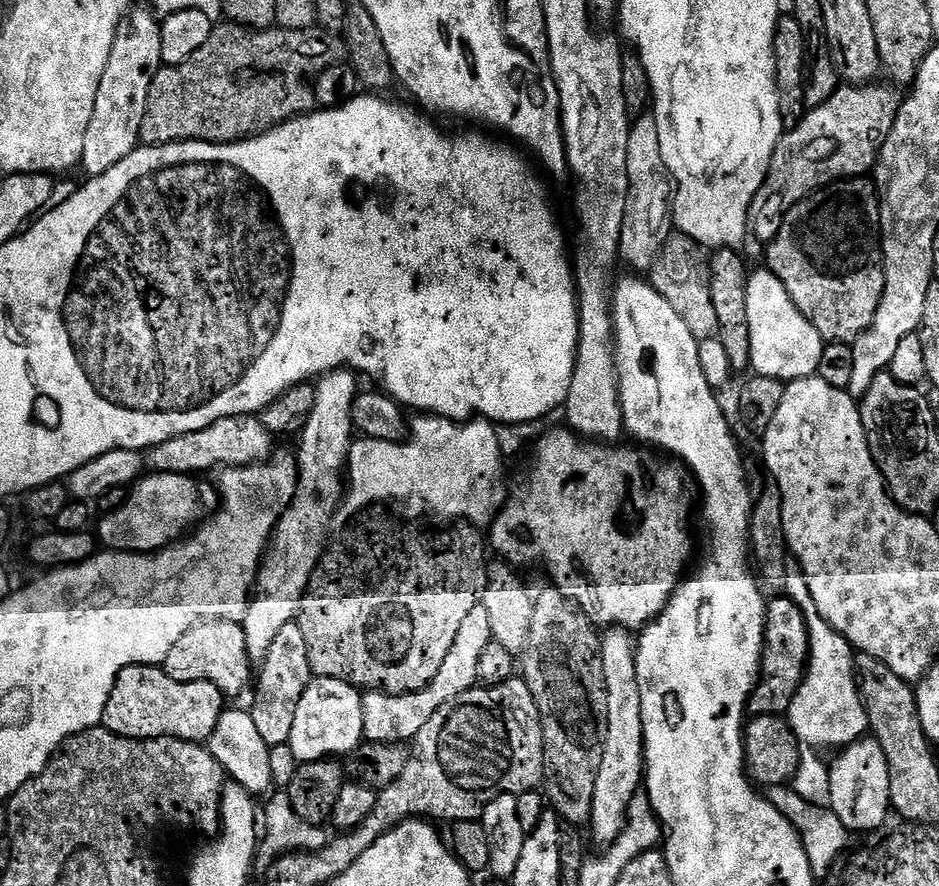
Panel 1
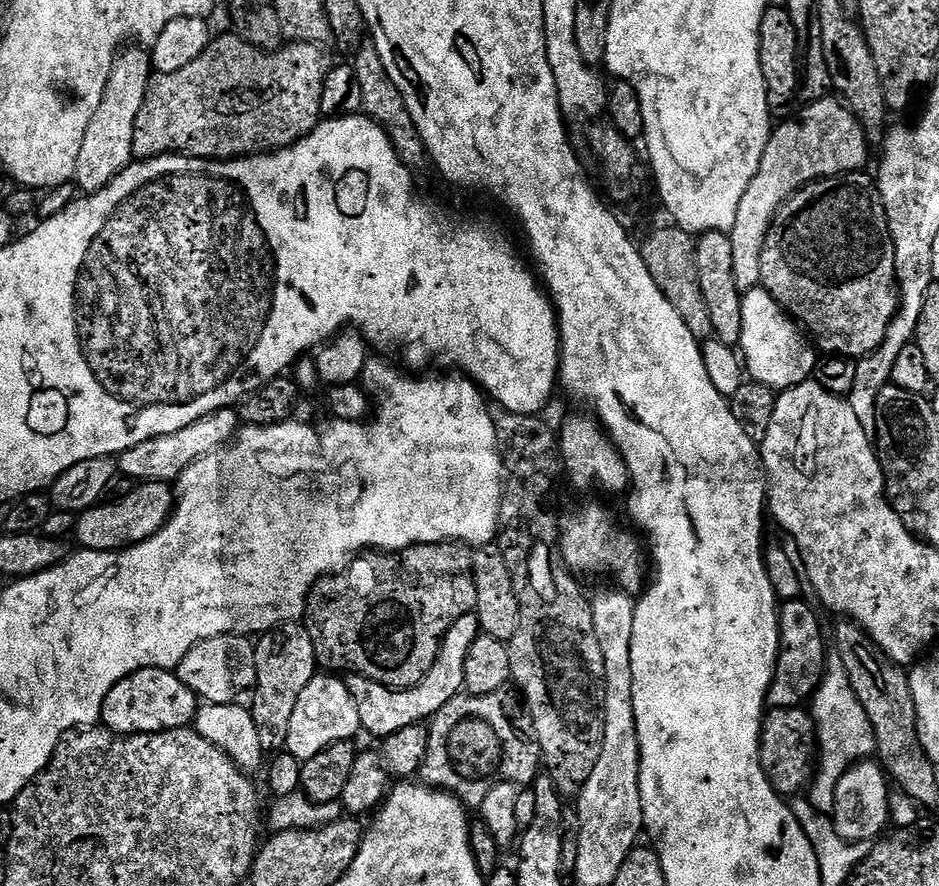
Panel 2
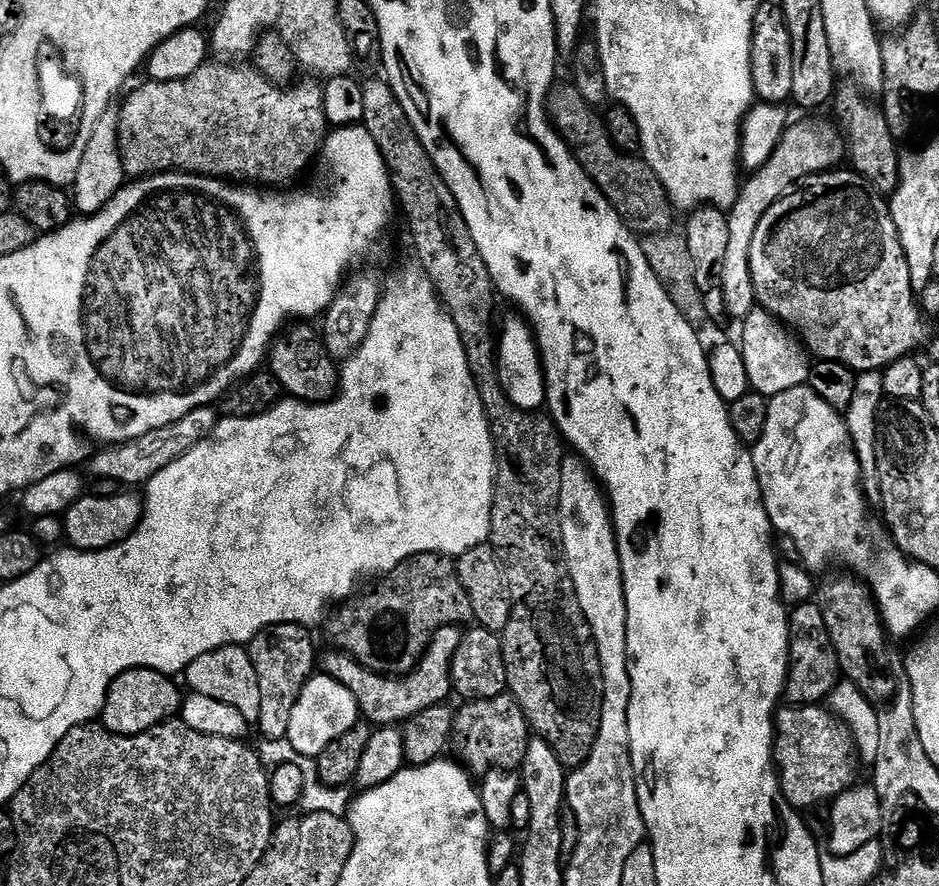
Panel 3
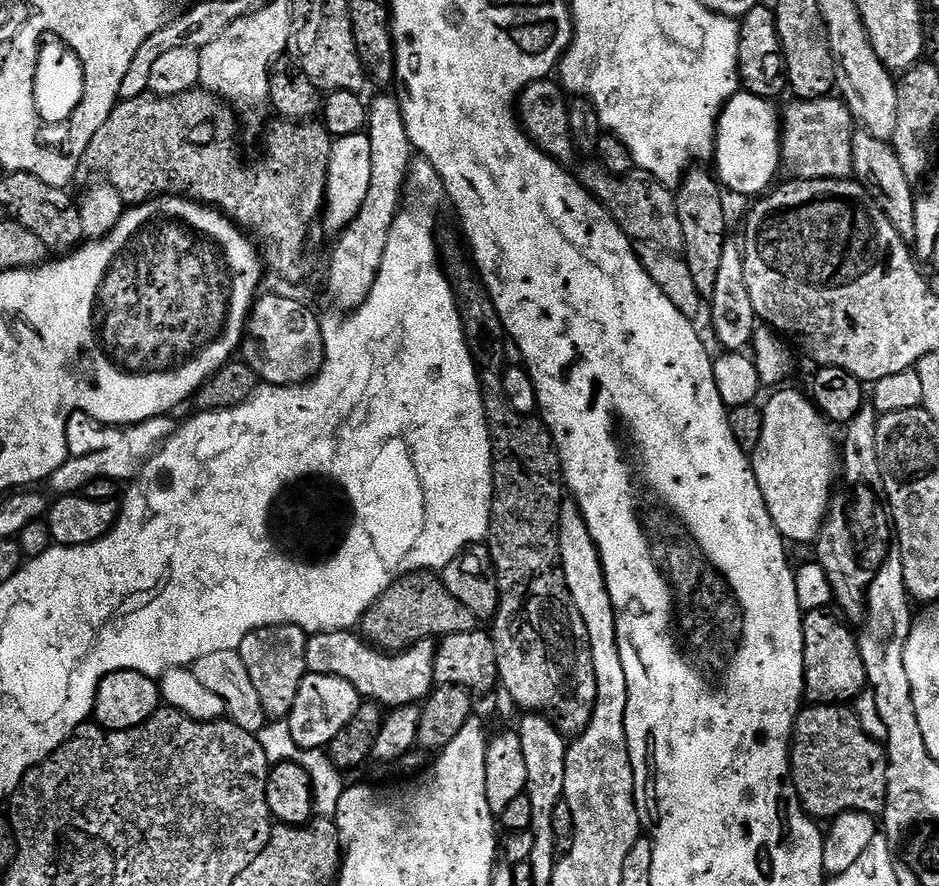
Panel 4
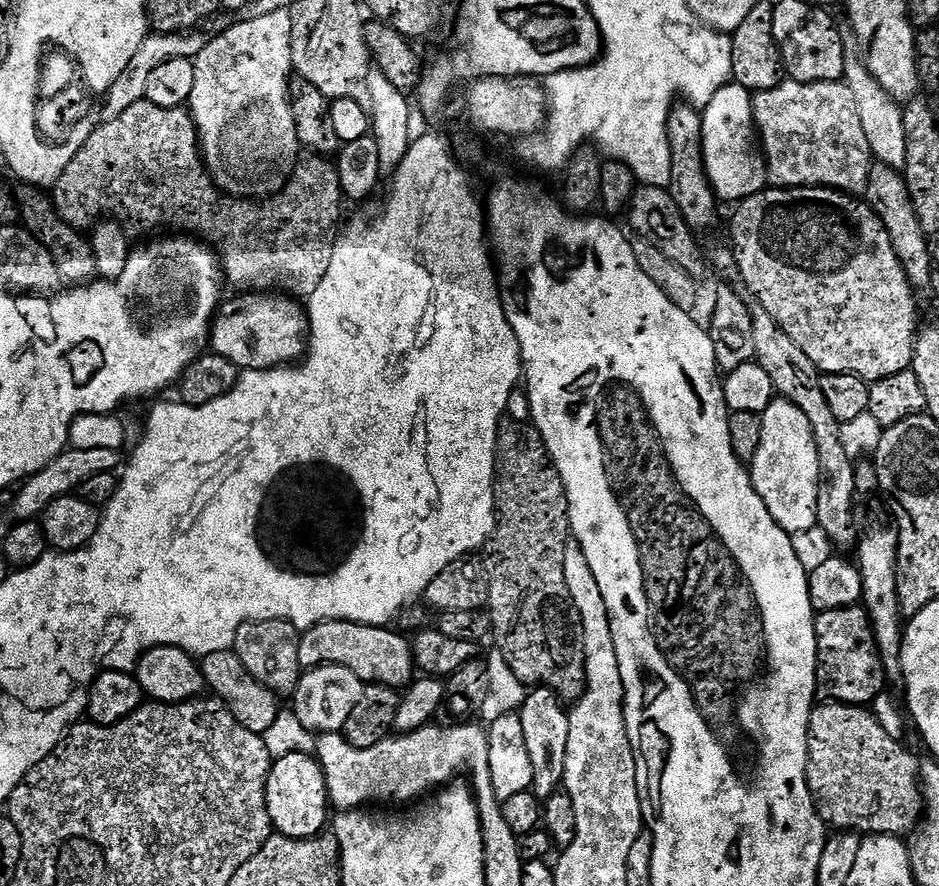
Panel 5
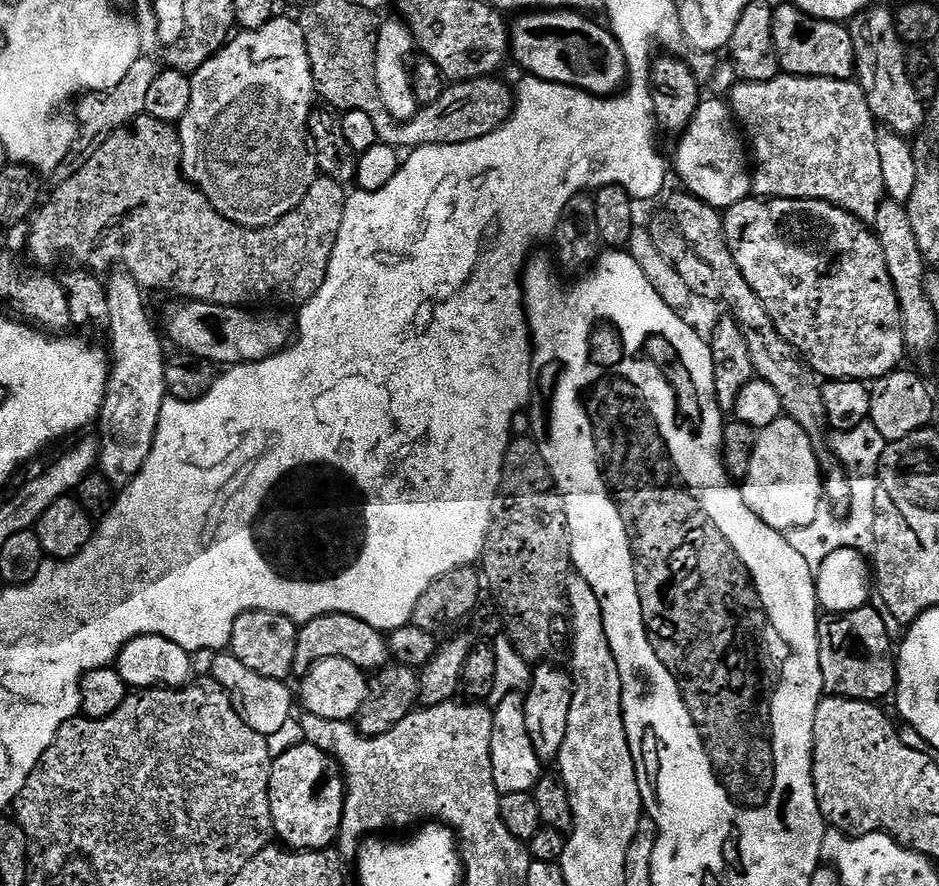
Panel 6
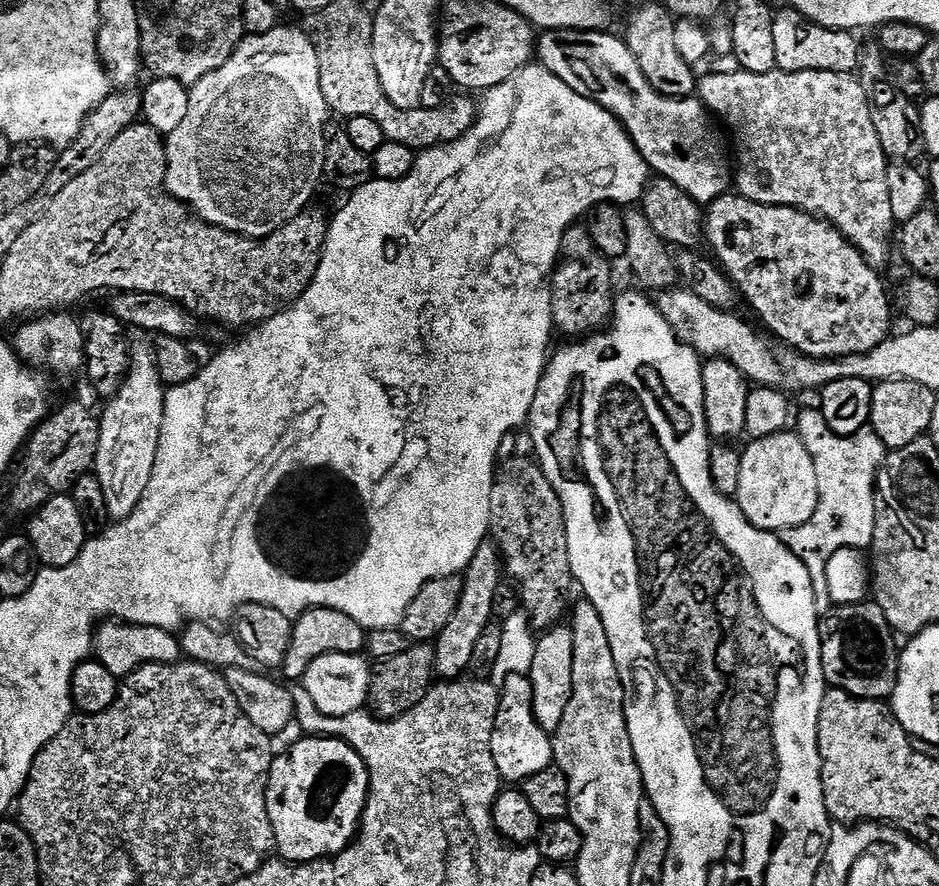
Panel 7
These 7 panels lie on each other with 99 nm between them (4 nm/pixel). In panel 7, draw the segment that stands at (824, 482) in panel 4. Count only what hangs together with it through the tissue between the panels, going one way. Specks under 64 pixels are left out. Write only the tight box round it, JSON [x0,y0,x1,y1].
[734,430,818,534]

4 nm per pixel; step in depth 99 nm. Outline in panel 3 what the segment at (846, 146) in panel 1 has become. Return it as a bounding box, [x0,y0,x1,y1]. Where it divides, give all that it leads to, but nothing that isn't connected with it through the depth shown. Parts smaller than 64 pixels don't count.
[720,119,846,322]

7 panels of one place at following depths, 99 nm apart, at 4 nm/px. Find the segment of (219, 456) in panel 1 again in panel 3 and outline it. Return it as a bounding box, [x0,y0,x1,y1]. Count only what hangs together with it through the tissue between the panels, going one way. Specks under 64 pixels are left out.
[92,405,218,486]

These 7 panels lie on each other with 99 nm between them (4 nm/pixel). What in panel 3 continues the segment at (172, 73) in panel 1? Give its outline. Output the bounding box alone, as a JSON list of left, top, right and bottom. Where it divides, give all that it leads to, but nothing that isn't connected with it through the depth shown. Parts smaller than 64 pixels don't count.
[118,62,330,186]

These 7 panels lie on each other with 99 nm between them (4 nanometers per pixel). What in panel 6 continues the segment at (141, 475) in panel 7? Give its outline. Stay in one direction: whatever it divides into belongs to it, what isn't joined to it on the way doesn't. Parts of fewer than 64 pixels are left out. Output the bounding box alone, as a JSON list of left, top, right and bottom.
[98,270,168,486]

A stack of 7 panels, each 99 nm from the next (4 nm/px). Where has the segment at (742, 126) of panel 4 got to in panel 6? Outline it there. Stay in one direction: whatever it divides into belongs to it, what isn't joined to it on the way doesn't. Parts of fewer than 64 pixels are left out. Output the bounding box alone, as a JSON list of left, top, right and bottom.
[676,99,753,210]

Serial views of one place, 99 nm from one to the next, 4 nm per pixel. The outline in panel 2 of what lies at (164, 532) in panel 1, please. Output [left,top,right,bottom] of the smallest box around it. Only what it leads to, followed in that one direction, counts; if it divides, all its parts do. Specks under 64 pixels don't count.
[74,480,174,552]

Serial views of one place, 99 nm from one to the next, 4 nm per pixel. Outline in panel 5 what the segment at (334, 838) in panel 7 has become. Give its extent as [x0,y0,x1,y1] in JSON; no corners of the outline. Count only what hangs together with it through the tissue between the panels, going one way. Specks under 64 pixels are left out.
[266,750,330,840]

